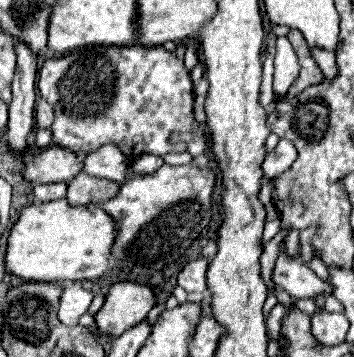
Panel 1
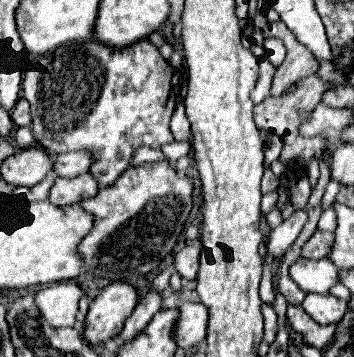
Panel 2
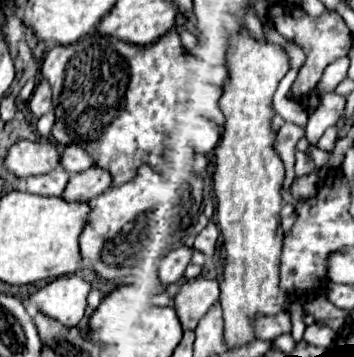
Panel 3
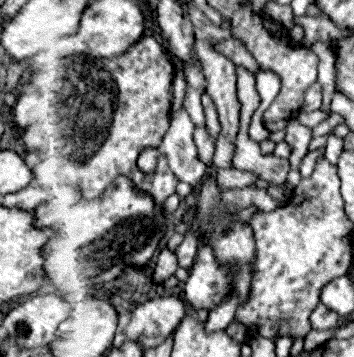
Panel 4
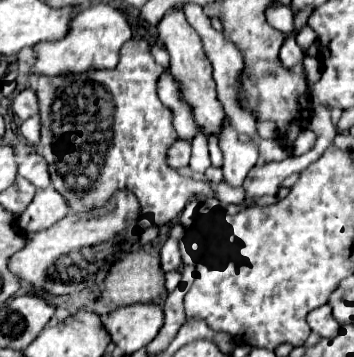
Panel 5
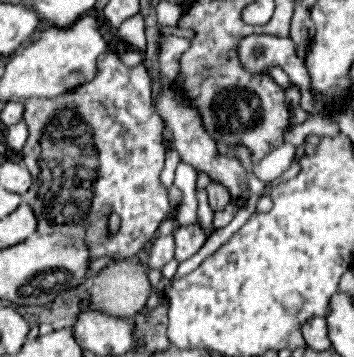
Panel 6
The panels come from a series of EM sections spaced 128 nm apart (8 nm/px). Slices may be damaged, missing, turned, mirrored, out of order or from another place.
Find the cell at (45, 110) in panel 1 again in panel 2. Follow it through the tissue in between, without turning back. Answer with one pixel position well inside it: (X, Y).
(22, 117)

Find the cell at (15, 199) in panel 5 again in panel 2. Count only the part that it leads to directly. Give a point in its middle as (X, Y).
(40, 192)

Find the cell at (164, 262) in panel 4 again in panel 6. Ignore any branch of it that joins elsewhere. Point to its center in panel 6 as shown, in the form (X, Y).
(162, 251)

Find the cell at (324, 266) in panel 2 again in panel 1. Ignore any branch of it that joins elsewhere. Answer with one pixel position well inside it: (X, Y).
(300, 282)

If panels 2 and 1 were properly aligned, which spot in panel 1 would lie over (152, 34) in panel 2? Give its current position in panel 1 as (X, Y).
(168, 41)

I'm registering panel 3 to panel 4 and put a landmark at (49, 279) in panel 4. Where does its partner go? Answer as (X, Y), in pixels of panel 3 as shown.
(63, 265)

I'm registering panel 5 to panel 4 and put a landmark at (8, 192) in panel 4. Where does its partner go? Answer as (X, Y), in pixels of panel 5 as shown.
(7, 188)

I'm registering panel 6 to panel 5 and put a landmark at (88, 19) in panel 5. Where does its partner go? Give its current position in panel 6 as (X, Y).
(74, 30)

